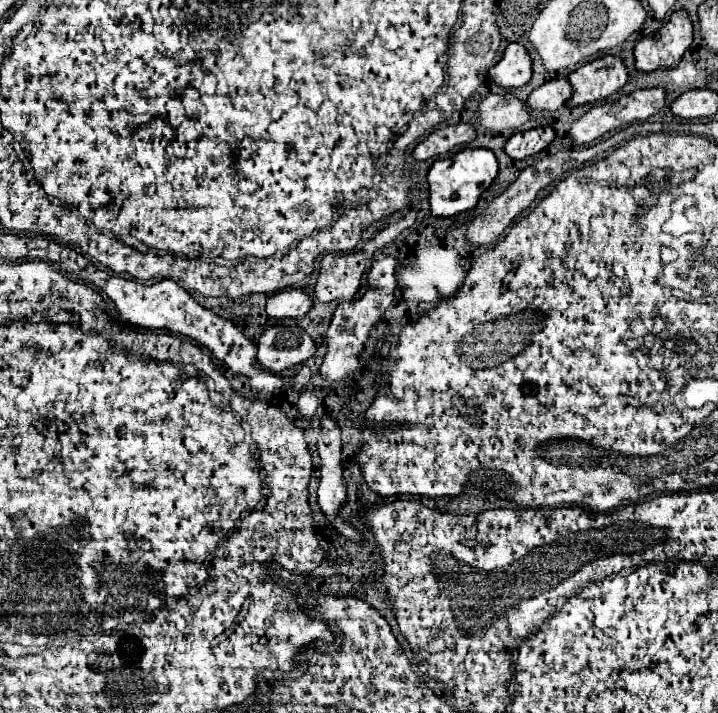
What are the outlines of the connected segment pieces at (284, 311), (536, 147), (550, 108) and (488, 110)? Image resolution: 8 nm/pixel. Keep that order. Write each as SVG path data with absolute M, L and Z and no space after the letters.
M298 288L280 290L274 296L270 296L266 304L268 316L274 318L300 318L310 308L312 308L312 298Z
M552 126L544 128L532 128L526 132L516 132L508 142L506 142L506 154L514 160L522 160L526 156L542 152L552 140L556 138L556 132Z
M554 78L546 84L542 84L540 88L536 88L530 96L528 96L528 106L532 110L540 110L540 112L554 112L558 108L562 108L566 104L566 100L572 98L572 86L568 84L566 78Z
M488 94L480 106L480 124L490 130L508 130L520 128L530 120L526 104L514 94Z

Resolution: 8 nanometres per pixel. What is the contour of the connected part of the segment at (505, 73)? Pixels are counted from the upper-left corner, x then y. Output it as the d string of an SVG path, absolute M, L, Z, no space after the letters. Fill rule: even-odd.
M516 42L508 44L502 60L490 68L490 78L502 88L520 88L532 78L532 58L528 50Z

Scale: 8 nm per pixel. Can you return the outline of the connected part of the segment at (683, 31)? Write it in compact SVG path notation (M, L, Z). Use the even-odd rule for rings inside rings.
M686 10L672 12L668 22L656 34L644 36L634 46L636 68L640 72L654 72L658 68L676 66L694 40L692 30L692 20Z

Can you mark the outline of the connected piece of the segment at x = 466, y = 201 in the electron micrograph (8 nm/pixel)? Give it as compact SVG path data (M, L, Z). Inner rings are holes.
M466 148L452 158L436 160L428 172L430 184L430 210L434 216L454 216L470 210L478 204L484 190L490 188L498 176L498 160L492 150L486 148Z

